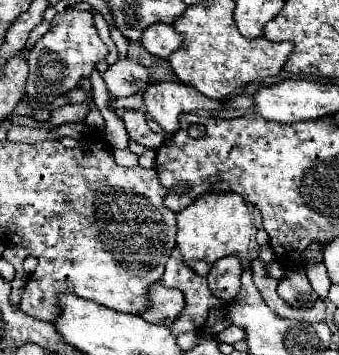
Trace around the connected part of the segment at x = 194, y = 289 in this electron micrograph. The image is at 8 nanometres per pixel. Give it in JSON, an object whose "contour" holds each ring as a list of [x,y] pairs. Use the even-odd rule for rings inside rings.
{"contour":[[[170,258],[166,262],[166,270],[162,276],[164,286],[172,286],[182,290],[186,298],[186,308],[182,316],[170,326],[176,334],[188,332],[188,330],[202,330],[206,324],[206,316],[212,308],[226,306],[222,300],[216,300],[206,284],[206,278],[198,276],[194,270],[190,270],[180,258]]]}

